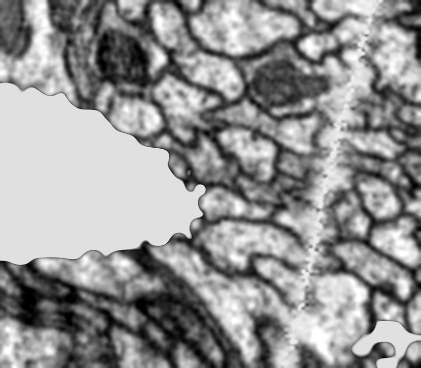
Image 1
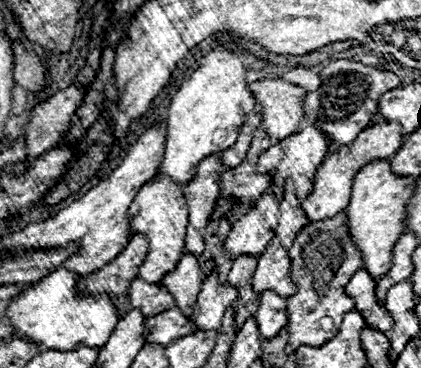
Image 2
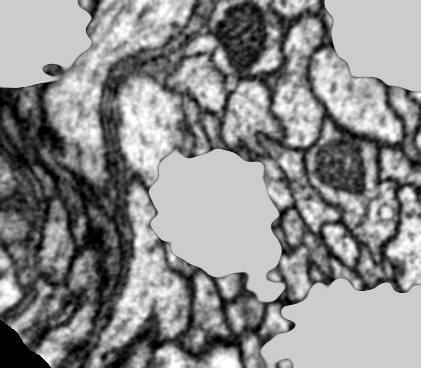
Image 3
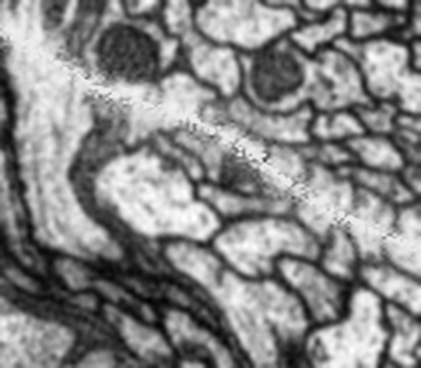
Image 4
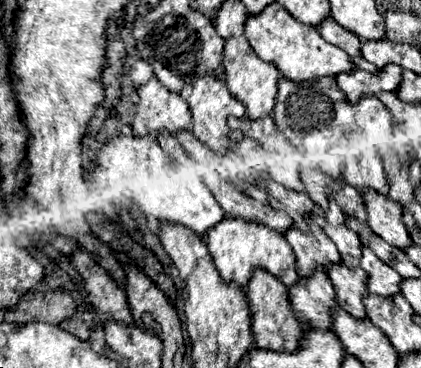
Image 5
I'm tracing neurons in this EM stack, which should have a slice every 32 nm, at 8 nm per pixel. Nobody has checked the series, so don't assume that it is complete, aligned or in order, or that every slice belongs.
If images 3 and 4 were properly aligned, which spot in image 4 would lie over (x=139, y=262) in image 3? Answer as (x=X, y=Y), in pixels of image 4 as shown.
(x=220, y=295)

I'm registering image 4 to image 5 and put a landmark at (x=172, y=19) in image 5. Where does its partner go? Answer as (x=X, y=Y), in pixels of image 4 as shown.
(x=118, y=33)

